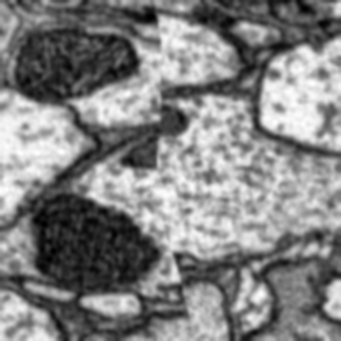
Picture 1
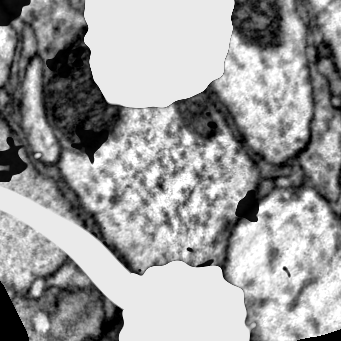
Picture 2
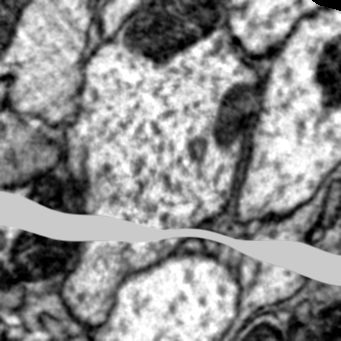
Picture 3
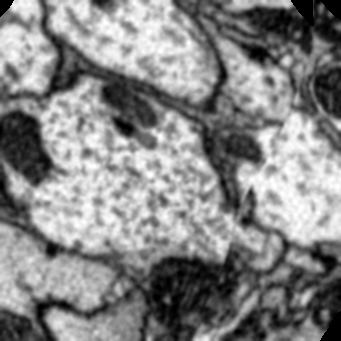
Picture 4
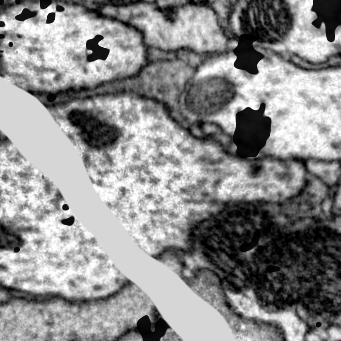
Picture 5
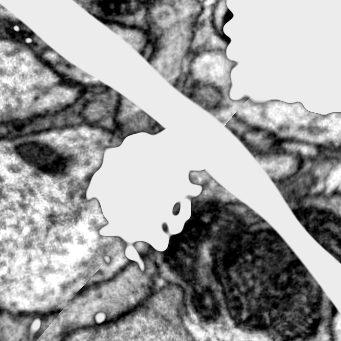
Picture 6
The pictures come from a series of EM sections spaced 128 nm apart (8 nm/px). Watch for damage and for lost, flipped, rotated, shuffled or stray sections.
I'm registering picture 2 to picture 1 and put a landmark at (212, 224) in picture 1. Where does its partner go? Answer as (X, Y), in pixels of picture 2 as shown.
(135, 218)

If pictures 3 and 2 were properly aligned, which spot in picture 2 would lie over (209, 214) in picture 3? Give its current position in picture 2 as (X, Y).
(240, 162)

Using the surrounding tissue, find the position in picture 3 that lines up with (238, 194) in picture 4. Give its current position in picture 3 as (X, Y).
(170, 247)

